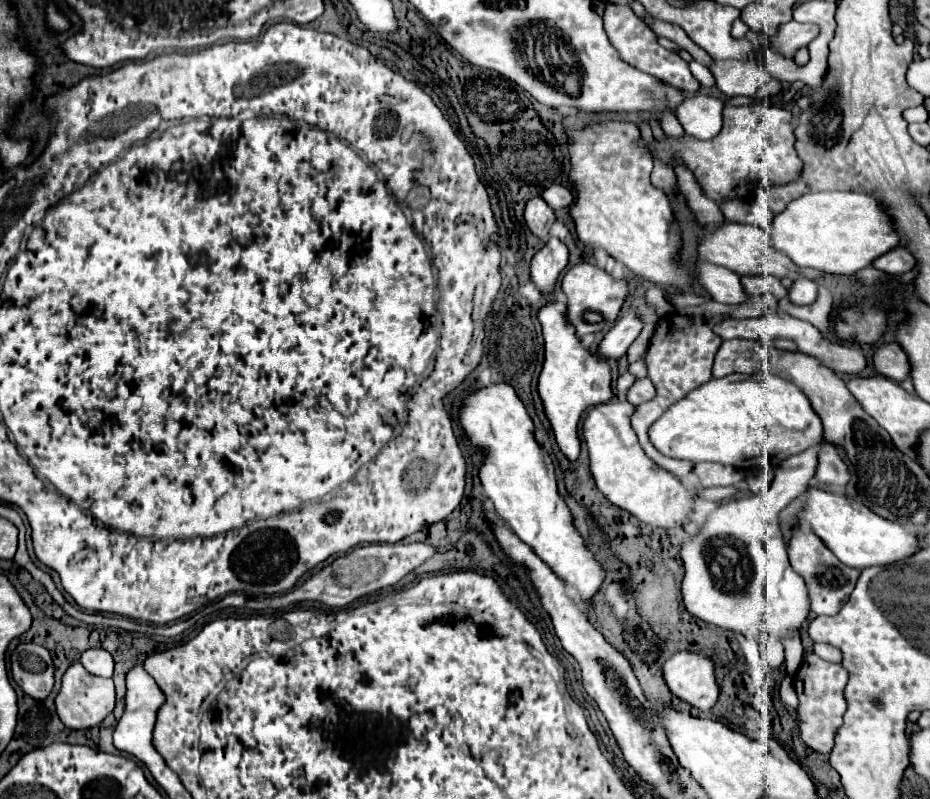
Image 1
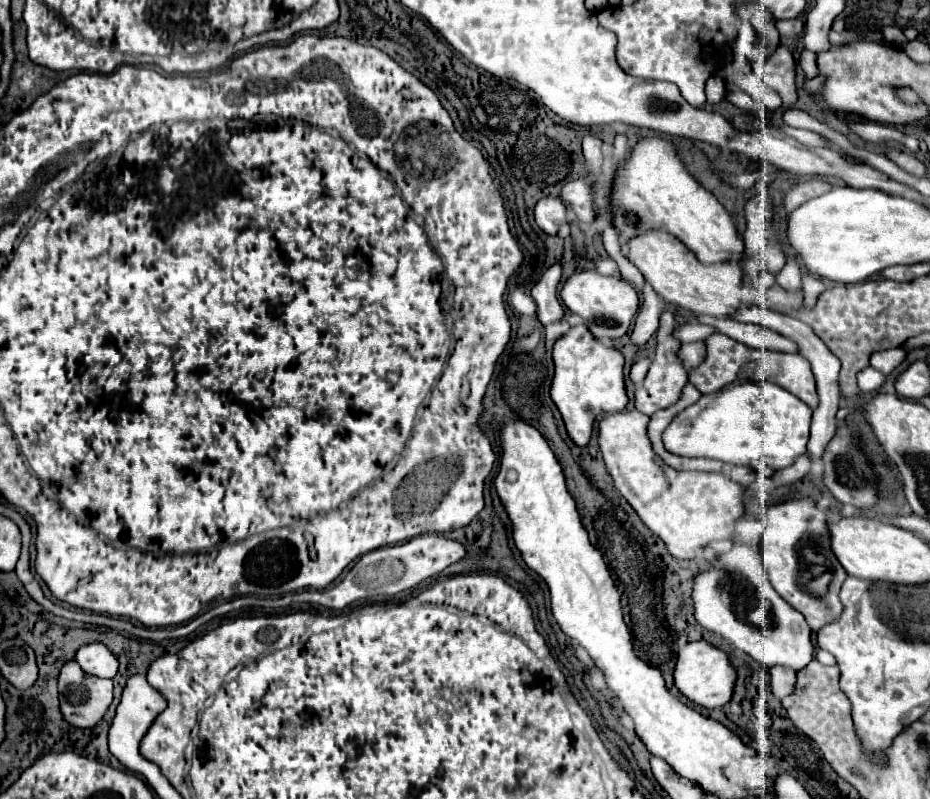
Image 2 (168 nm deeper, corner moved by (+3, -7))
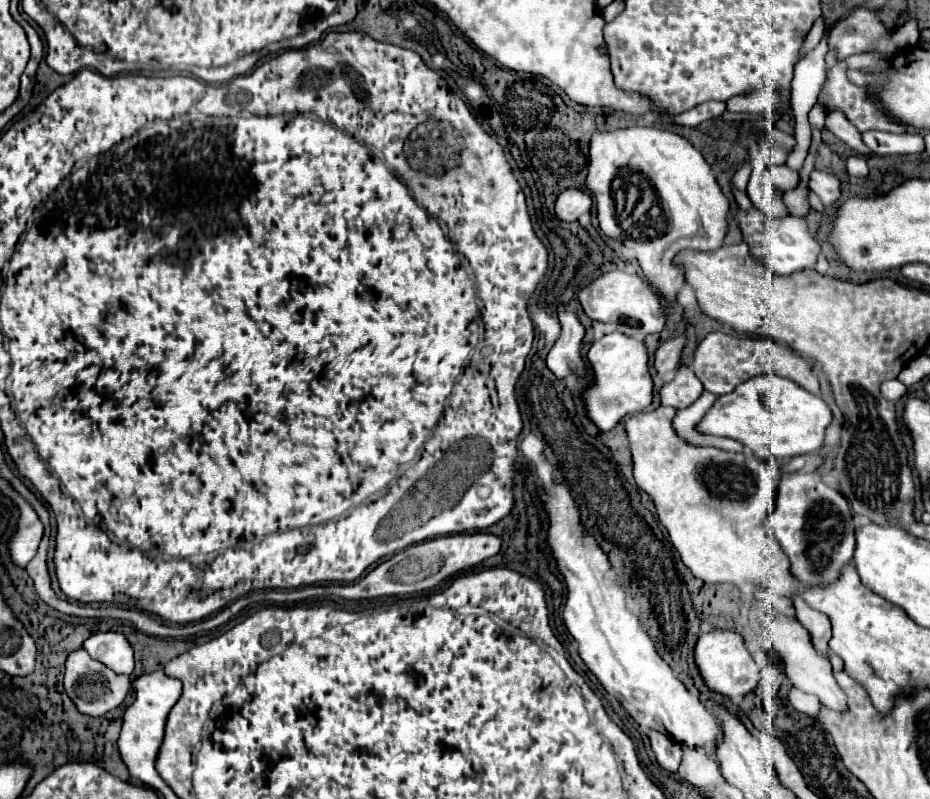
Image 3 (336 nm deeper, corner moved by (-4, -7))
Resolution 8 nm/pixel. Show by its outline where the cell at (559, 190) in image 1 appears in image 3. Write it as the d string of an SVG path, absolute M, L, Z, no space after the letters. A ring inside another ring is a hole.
M629 127L613 133L593 133L591 161L585 187L597 203L599 227L607 237L621 239L635 251L635 259L649 285L663 301L675 301L683 287L683 271L671 261L681 249L713 251L725 241L729 227L729 199L717 185L717 179L703 155L683 137L659 127Z

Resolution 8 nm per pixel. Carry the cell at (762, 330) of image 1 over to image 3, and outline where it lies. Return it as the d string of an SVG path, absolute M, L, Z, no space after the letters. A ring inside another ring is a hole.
M887 379L881 383L881 395L889 401L899 401L905 395L905 385L899 379Z

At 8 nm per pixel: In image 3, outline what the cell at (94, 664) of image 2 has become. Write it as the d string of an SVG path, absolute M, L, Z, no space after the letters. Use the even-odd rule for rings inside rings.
M107 631L107 633L95 633L85 643L83 649L91 655L91 659L103 663L111 671L119 675L131 675L135 661L133 661L133 649L127 643L125 635Z

